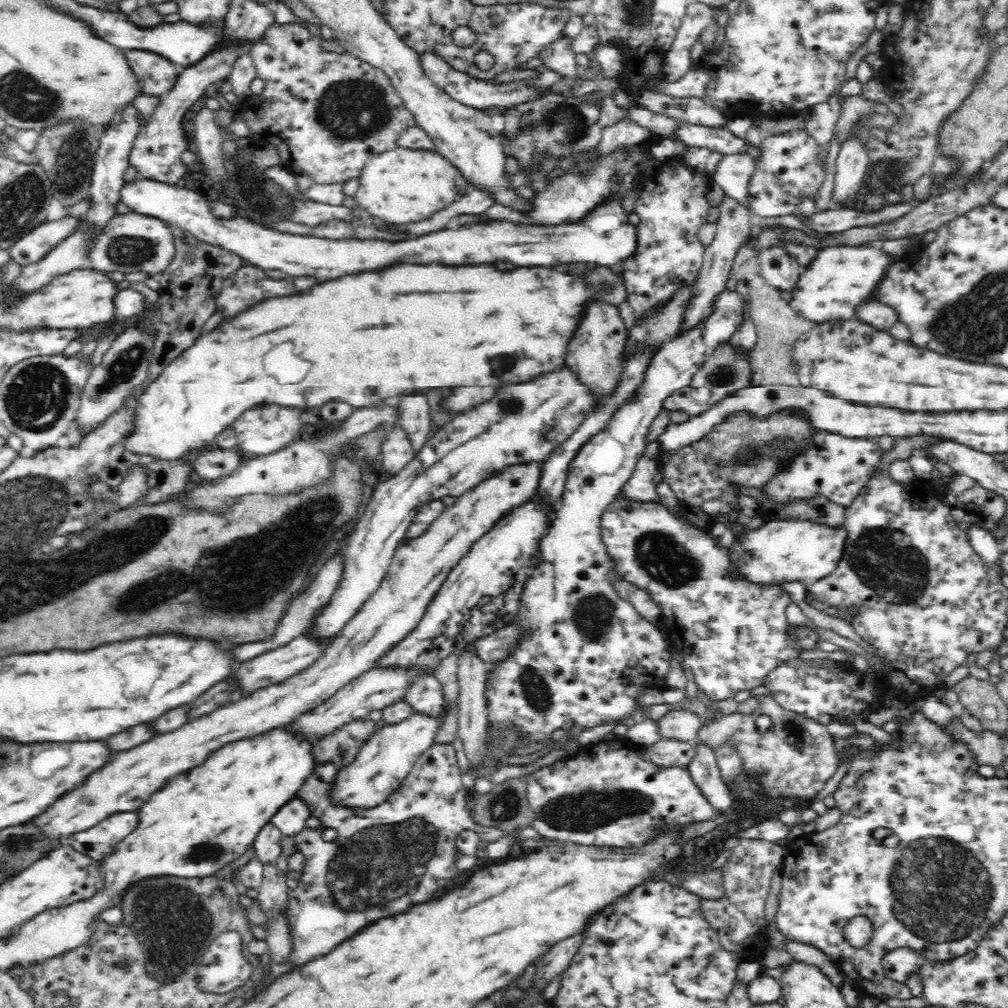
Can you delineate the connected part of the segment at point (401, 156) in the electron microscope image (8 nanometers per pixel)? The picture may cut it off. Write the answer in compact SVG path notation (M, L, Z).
M398 145L392 150L380 152L372 158L366 160L364 168L360 170L358 176L358 189L353 198L358 202L358 208L368 212L370 216L376 216L384 222L392 224L410 224L418 220L430 218L434 212L440 212L442 208L450 206L456 198L456 176L459 170L450 164L447 158L442 158L438 151L423 151L420 149L408 148Z

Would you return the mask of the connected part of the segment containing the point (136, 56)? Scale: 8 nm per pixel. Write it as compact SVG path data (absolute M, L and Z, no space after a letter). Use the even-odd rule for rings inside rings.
M148 49L124 50L141 94L162 97L175 87L181 68L168 57Z

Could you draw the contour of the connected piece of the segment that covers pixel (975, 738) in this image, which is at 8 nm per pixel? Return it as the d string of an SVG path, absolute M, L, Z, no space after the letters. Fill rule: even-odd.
M959 720L954 721L951 726L947 726L956 737L963 737L975 749L975 755L979 757L979 764L989 764L996 768L1003 768L1004 750L1001 746L1000 737L990 731L984 731L982 734L974 735L974 733L966 730L966 726Z

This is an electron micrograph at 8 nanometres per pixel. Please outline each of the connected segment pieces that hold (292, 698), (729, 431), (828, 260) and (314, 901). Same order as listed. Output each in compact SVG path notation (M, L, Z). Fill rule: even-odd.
M540 463L508 468L500 476L486 480L457 497L455 503L446 507L445 512L422 536L408 540L395 550L380 586L342 627L339 639L310 668L276 684L256 688L244 694L240 700L212 712L194 716L178 730L154 736L152 740L126 752L118 752L112 764L94 772L80 788L76 788L76 792L69 792L52 804L47 812L39 814L38 822L44 826L44 831L50 837L66 838L73 832L87 830L114 812L136 810L144 800L148 800L152 792L160 790L164 782L194 766L204 764L212 752L224 748L230 742L250 740L284 728L296 716L323 703L338 688L348 684L348 681L372 669L372 662L378 656L382 656L388 648L392 648L392 644L396 644L416 626L445 576L468 552L471 544L492 528L492 524L510 508L528 500L532 492L539 488L540 472Z
M738 413L728 417L722 424L715 426L709 434L691 445L681 448L668 464L666 464L665 481L672 487L676 498L680 503L699 507L711 516L714 512L729 512L736 502L733 483L740 480L744 485L756 487L760 482L769 478L769 474L776 472L778 464L784 460L790 460L800 446L808 446L808 438L812 436L815 428L812 428L802 416L790 416L790 414L772 414L767 419L760 420L746 413ZM774 440L778 440L776 446L770 446Z
M830 245L820 247L813 253L812 260L804 264L792 284L792 311L812 322L830 320L833 317L854 317L855 308L874 295L878 282L888 268L888 260L882 250L870 245Z
M364 716L354 722L346 724L339 731L330 736L325 736L311 745L312 768L296 788L294 796L302 799L309 809L309 817L320 820L318 828L306 826L294 835L294 844L298 853L304 856L304 870L301 872L299 885L288 893L288 900L284 902L284 908L280 913L284 915L290 941L289 956L284 962L292 966L302 966L310 962L312 958L320 954L328 954L332 948L336 948L340 942L346 940L346 934L354 936L362 928L371 926L372 922L378 922L380 918L404 914L414 904L430 902L430 900L416 900L412 896L412 888L420 880L420 876L428 876L432 882L452 882L462 876L462 872L456 868L456 858L461 851L456 846L458 835L465 830L477 832L480 837L488 842L500 839L502 830L487 825L476 823L470 810L470 800L467 798L468 789L462 785L460 769L456 760L454 747L451 744L436 743L423 752L418 763L412 767L408 776L401 780L398 788L388 795L386 800L373 808L352 807L351 804L342 804L333 796L338 790L338 774L343 768L349 767L355 762L360 747L378 730L376 722L368 716ZM330 762L337 773L334 780L326 782L320 779L316 768ZM325 829L336 829L338 837L332 842L324 842L322 836Z

